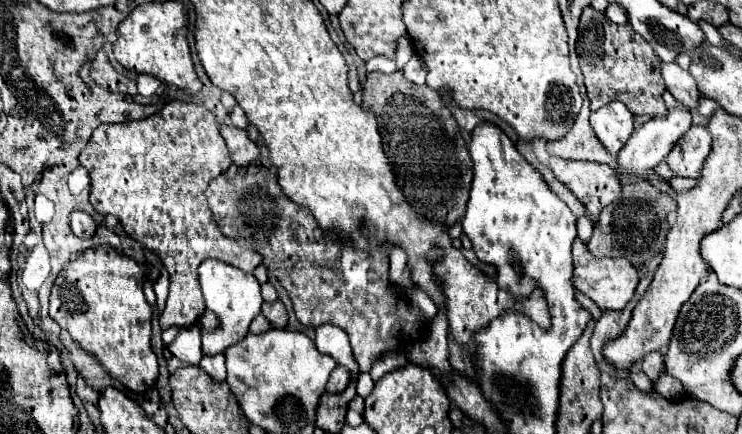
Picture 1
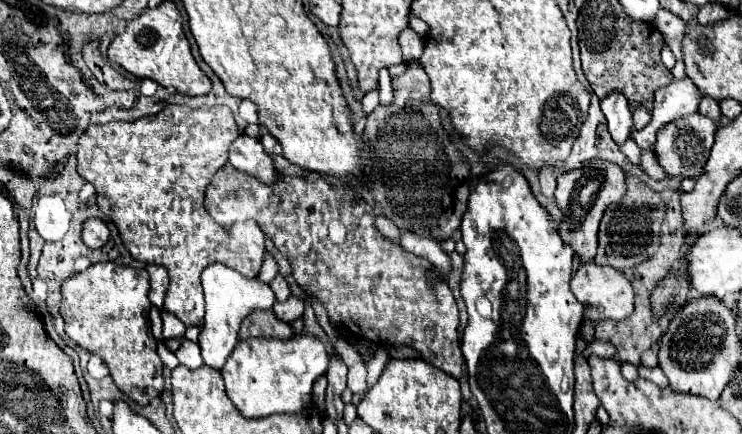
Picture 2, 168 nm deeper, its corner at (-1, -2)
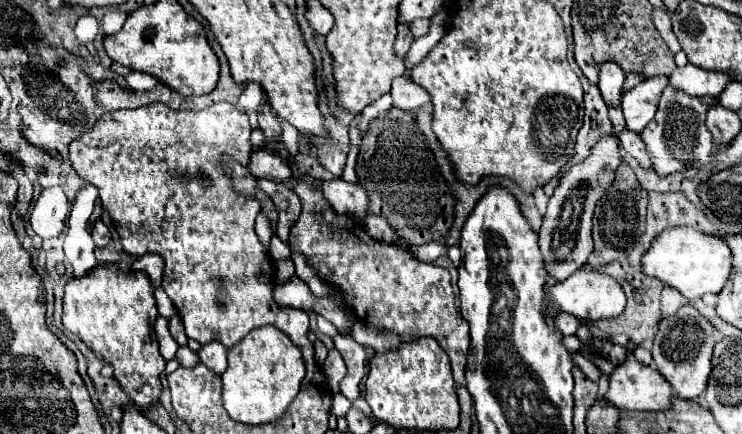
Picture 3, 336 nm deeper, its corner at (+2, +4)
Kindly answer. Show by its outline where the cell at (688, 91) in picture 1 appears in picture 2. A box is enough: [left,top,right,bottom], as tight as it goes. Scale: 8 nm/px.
[699,96,721,122]

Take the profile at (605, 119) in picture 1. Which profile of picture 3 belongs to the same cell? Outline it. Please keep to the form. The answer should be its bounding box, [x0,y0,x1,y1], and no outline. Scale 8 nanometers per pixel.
[598,62,626,104]

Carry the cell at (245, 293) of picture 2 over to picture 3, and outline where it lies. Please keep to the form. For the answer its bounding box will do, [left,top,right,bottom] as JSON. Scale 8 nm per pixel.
[198,342,226,376]

